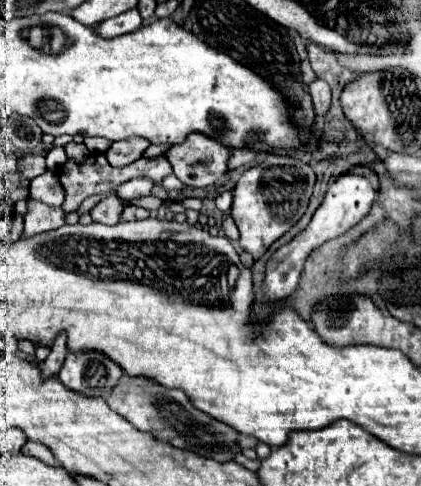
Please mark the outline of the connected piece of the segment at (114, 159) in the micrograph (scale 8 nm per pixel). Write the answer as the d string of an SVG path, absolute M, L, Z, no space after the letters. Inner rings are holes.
M141 138L119 140L119 142L111 144L111 148L105 152L105 156L111 166L127 166L127 164L139 160L147 146L149 146L149 142L141 140Z

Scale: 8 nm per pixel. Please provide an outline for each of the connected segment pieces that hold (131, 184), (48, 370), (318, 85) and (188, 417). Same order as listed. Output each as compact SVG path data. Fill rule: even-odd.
M141 176L141 178L133 178L133 180L129 180L129 182L121 184L121 186L117 186L115 190L117 190L117 194L119 194L123 200L133 200L133 198L149 196L153 186L155 186L155 184L153 184L149 178Z
M61 334L61 336L57 336L57 340L55 340L55 344L53 344L49 356L47 356L47 360L41 364L41 376L43 376L43 380L47 380L47 378L57 378L65 356L67 356L65 334Z
M315 78L309 84L309 94L313 98L315 114L325 116L327 110L329 110L329 104L331 104L331 88L329 88L329 84L325 80L321 80L321 78Z
M121 376L117 388L107 398L107 404L111 410L115 410L119 416L129 420L135 428L141 428L141 432L149 432L161 442L167 442L175 448L191 450L199 456L209 456L217 462L229 462L233 460L241 448L239 448L239 432L231 426L207 416L205 412L197 410L183 390L171 390L165 386L159 386L153 380L147 378L131 378Z

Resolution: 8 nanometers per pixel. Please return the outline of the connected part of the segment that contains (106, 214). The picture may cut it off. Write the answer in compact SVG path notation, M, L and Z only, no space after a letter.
M105 198L101 200L93 210L91 210L91 218L95 222L101 222L101 224L107 224L107 226L115 226L119 224L121 220L121 212L123 212L125 204L119 200L119 198Z

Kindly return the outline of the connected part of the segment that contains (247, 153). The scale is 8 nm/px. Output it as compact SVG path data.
M233 150L233 154L231 154L231 158L229 158L229 164L227 164L227 168L229 170L235 170L235 168L239 168L239 166L243 166L243 164L249 164L249 162L253 162L255 160L255 152L251 152L251 150Z

